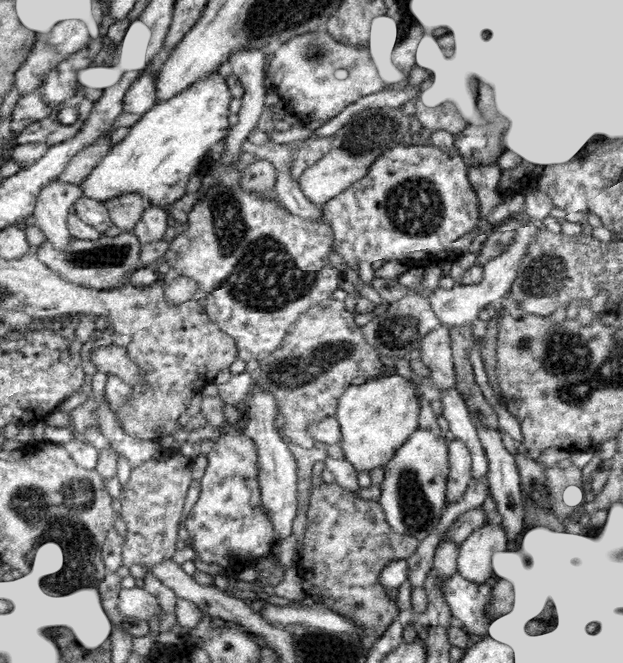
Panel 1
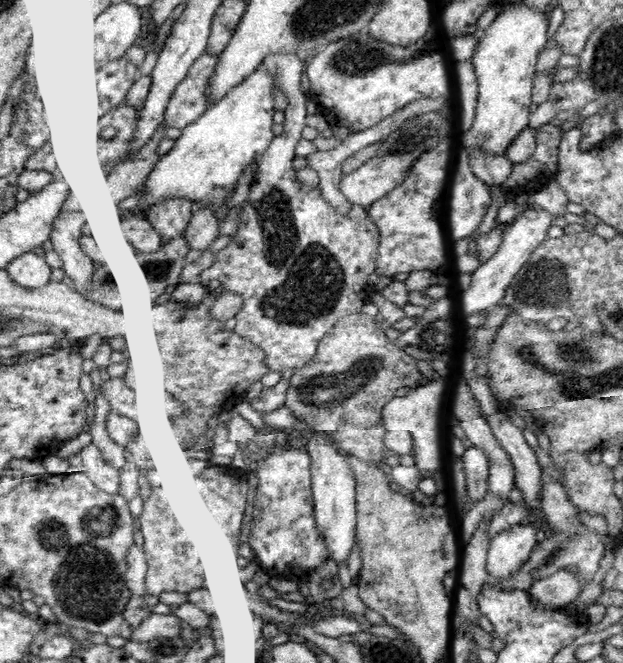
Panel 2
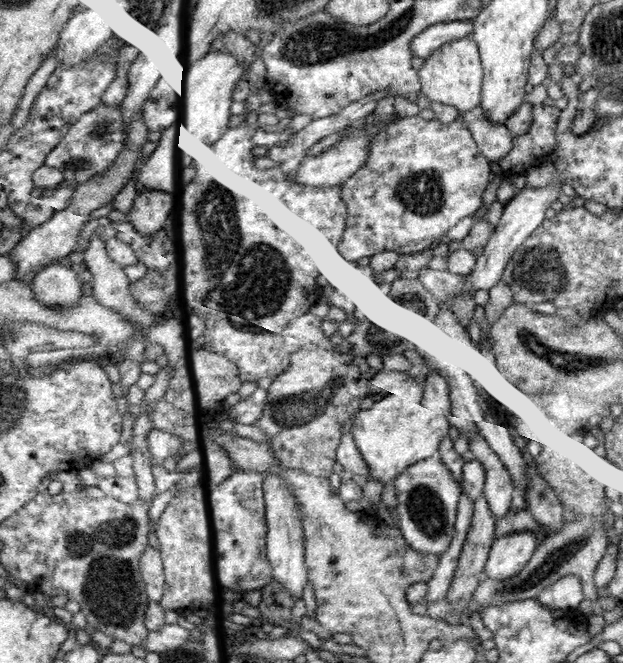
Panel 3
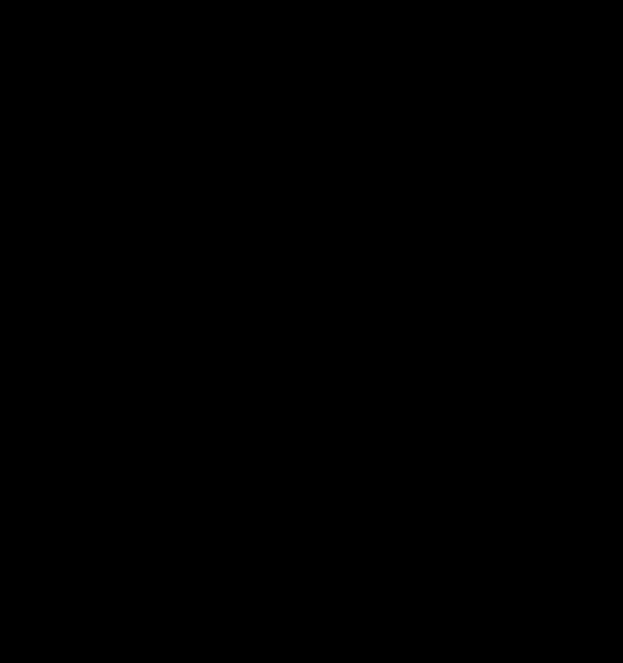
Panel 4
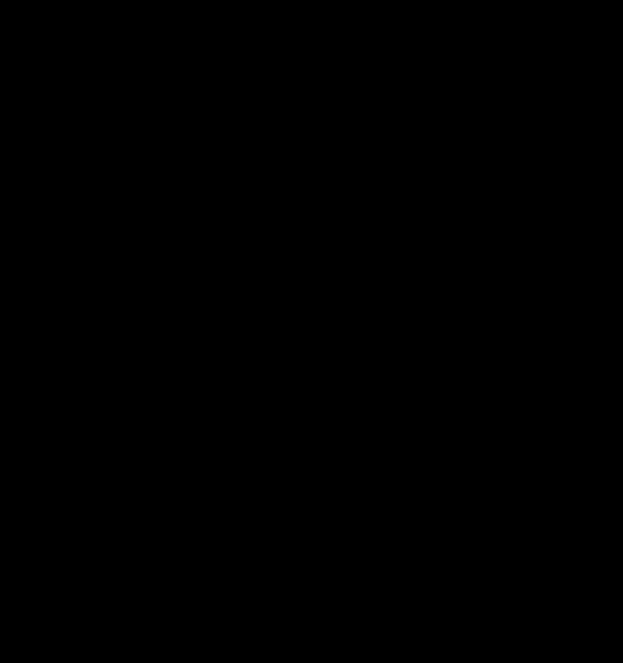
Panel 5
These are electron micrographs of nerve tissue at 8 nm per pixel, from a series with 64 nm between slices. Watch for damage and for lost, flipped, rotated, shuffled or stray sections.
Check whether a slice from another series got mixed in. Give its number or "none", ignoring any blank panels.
none

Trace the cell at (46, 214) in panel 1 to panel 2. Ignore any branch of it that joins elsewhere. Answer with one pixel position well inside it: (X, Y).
(66, 243)

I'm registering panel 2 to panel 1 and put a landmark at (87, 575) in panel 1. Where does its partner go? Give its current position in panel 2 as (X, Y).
(115, 603)

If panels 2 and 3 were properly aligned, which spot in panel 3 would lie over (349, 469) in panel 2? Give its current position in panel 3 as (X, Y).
(301, 488)

